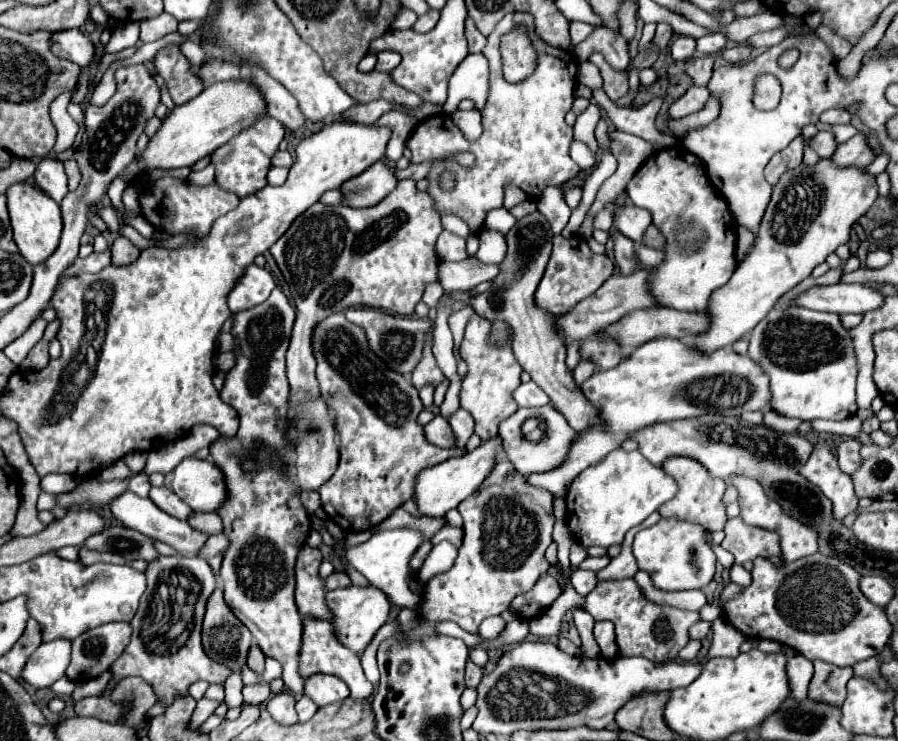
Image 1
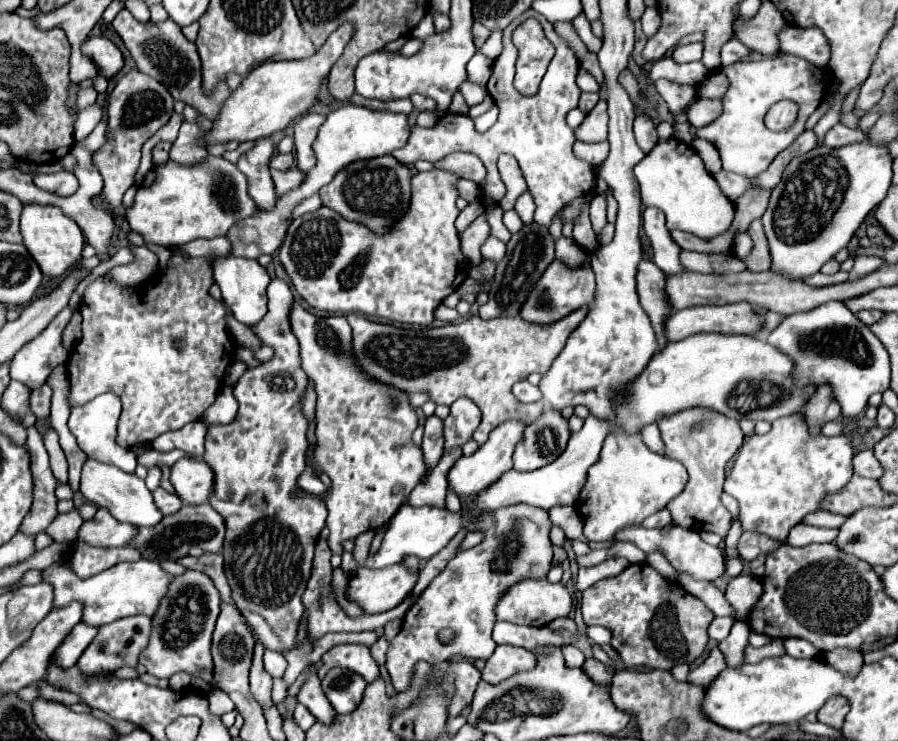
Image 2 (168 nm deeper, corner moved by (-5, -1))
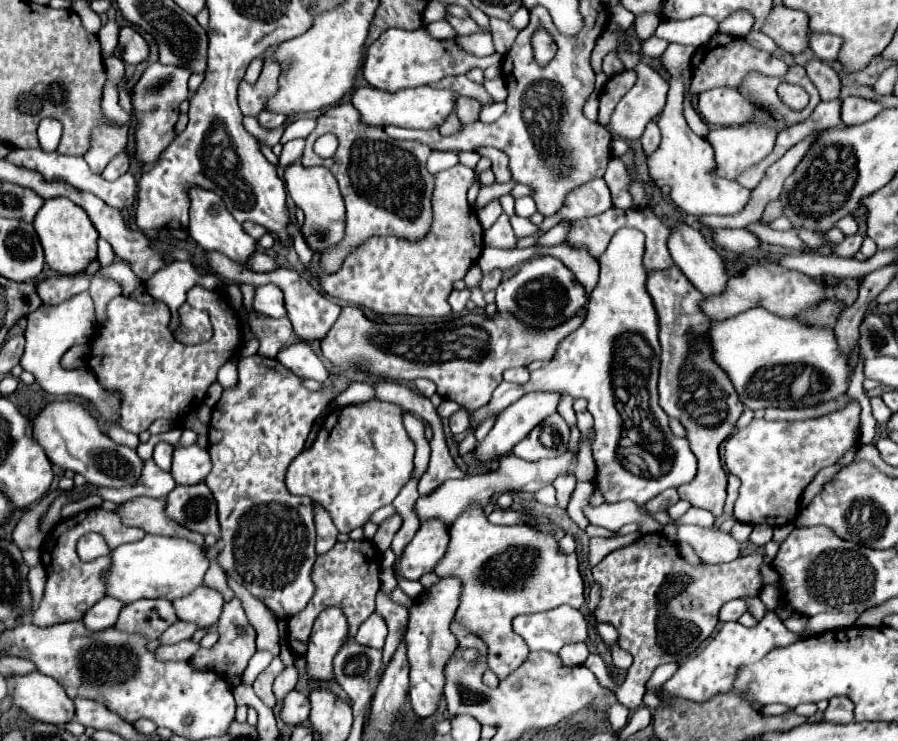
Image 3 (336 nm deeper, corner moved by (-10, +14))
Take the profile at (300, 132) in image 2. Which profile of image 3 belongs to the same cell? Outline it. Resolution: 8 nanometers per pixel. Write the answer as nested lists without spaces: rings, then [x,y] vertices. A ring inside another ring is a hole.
[[[349,103],[329,107],[317,117],[317,127],[307,137],[301,163],[303,167],[323,165],[331,169],[341,185],[341,193],[347,203],[345,237],[341,243],[327,249],[319,259],[323,273],[339,271],[343,259],[371,237],[395,235],[415,243],[429,233],[433,221],[431,195],[435,187],[435,177],[427,171],[429,155],[431,147],[425,143],[391,139],[381,127],[361,123],[359,111]],[[325,133],[335,133],[339,139],[339,149],[329,159],[321,159],[313,151],[313,143]]]

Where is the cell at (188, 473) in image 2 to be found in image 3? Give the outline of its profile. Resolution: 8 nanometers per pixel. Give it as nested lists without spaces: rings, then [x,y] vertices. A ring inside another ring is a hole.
[[[197,445],[175,447],[171,475],[179,485],[195,485],[199,481],[205,481],[209,471],[211,471],[211,457],[207,449],[201,449]]]

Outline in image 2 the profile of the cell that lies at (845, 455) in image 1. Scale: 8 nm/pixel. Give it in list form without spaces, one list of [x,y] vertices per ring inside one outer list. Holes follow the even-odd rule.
[[[862,450],[858,454],[854,454],[854,474],[862,476],[862,478],[876,478],[882,476],[882,466],[880,462],[874,458],[872,450]]]

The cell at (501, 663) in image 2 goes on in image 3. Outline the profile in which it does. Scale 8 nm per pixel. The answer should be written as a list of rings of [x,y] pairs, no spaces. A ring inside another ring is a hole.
[[[479,505],[465,509],[451,525],[451,545],[449,545],[443,561],[435,567],[435,573],[441,577],[453,575],[453,577],[461,579],[461,603],[457,607],[455,619],[487,643],[487,649],[489,649],[487,663],[489,663],[489,669],[499,679],[505,679],[507,675],[511,675],[529,657],[529,649],[527,649],[524,639],[512,629],[512,621],[517,615],[547,611],[551,607],[563,605],[563,603],[579,609],[585,603],[585,595],[583,595],[585,585],[583,585],[583,577],[579,573],[577,553],[567,553],[567,555],[561,553],[555,535],[541,531],[537,527],[491,525],[487,521],[483,507],[479,507]]]

